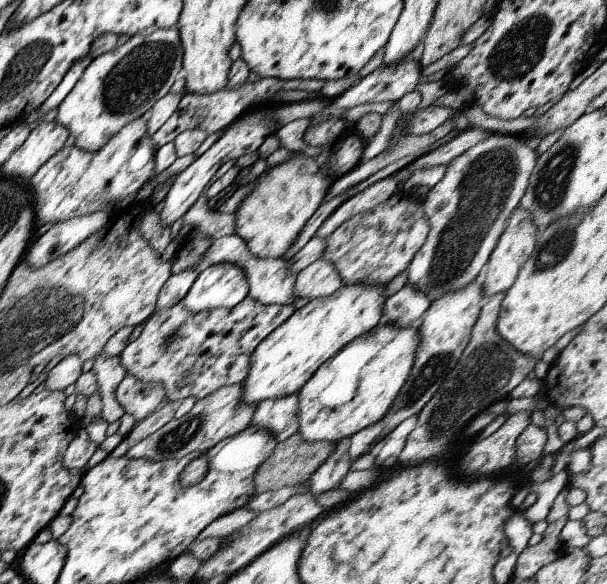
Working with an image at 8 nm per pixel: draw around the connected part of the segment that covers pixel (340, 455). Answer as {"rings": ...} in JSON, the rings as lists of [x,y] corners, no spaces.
{"rings":[[[345,438],[336,442],[335,452],[331,458],[327,458],[310,477],[310,492],[319,496],[323,492],[339,489],[339,482],[343,480],[350,470],[351,460],[348,454],[350,448],[350,438]]]}

